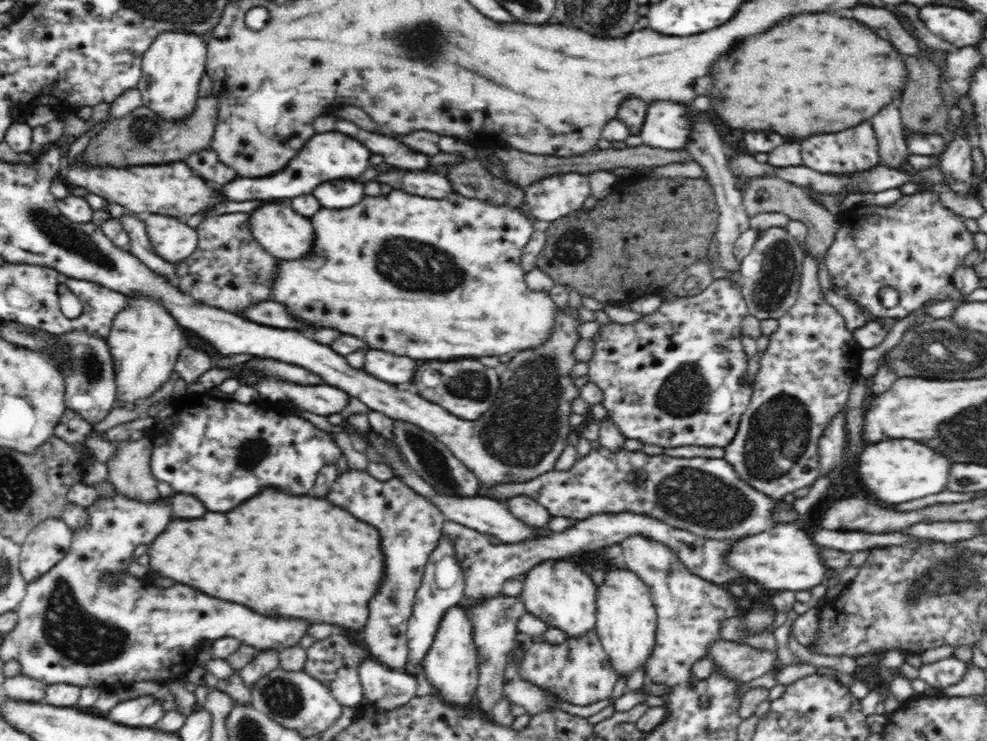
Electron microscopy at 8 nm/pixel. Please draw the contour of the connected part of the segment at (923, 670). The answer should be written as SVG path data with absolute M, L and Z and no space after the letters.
M952 655L929 665L921 664L918 670L919 678L926 685L941 691L958 685L962 676L968 672L968 665Z

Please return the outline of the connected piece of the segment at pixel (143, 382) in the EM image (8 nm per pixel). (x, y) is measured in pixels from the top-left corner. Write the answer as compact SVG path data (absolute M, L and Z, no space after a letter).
M141 294L126 296L126 306L118 310L106 340L114 361L116 406L132 409L137 400L152 396L166 384L186 344L183 336L181 326L161 302Z

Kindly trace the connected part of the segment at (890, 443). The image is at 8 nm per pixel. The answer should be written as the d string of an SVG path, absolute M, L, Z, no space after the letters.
M894 438L866 445L857 462L862 488L875 500L892 506L944 492L950 470L950 460L944 460L942 454L932 452L927 444L909 438Z

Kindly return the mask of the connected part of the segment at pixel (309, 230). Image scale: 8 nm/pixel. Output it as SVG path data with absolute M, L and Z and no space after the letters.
M287 202L269 203L250 213L248 225L254 240L279 260L298 260L312 252L314 225L310 219L297 214Z

